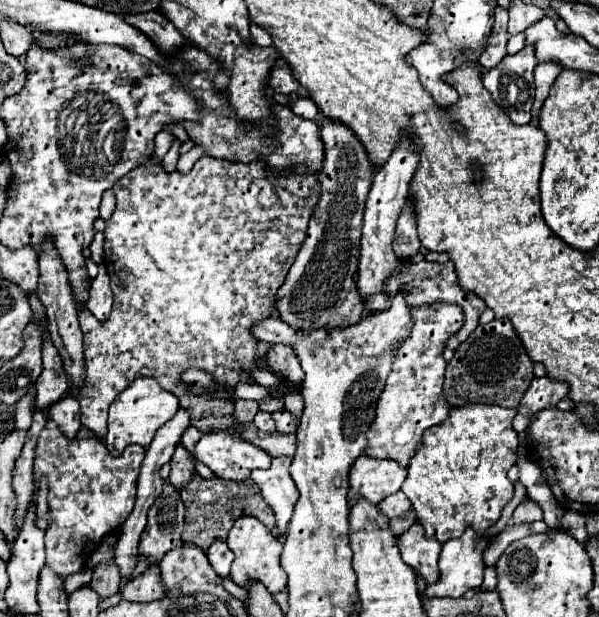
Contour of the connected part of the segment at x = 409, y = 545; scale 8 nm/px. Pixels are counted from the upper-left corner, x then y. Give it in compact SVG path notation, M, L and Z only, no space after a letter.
M414 523L408 531L398 535L398 547L402 553L402 561L416 569L424 577L426 583L436 583L438 579L438 555L442 545L438 541L430 541L424 537L424 529L420 523Z

